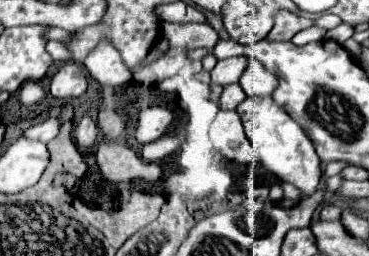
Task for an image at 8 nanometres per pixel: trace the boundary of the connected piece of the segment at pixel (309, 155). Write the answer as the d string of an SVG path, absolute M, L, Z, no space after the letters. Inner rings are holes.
M247 96L237 106L237 114L243 120L245 134L261 164L269 172L281 176L281 180L295 184L305 194L305 198L311 196L317 190L321 168L319 168L319 156L315 152L315 146L307 138L303 128L285 110L281 110L281 106L277 106L271 96L259 96L259 98Z

